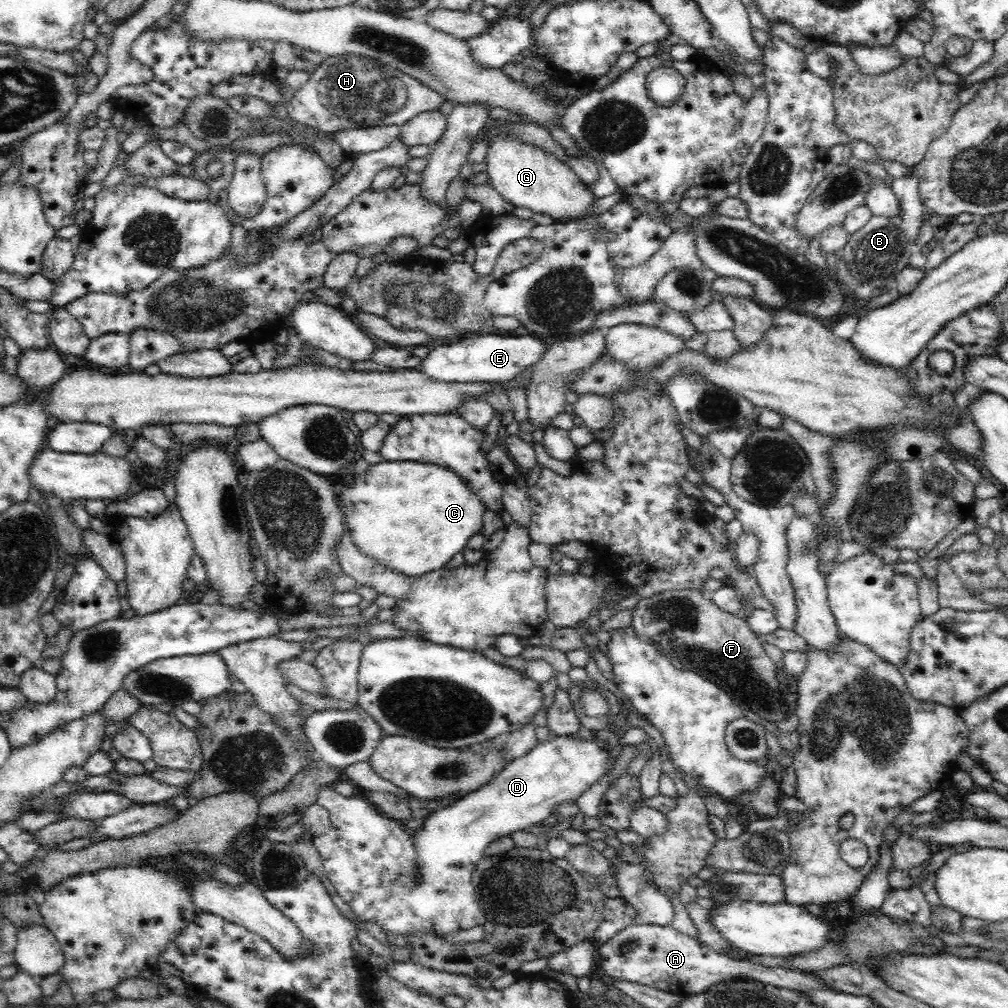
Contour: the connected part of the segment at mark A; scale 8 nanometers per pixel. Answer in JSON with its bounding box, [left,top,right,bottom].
[596,924,836,999]

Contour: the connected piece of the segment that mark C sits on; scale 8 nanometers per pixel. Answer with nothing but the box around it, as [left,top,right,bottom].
[337,461,485,576]

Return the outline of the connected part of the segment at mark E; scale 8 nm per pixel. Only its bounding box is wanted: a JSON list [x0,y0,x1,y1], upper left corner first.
[416,332,546,384]

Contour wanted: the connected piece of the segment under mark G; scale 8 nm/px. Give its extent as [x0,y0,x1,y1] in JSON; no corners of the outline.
[488,137,598,223]

